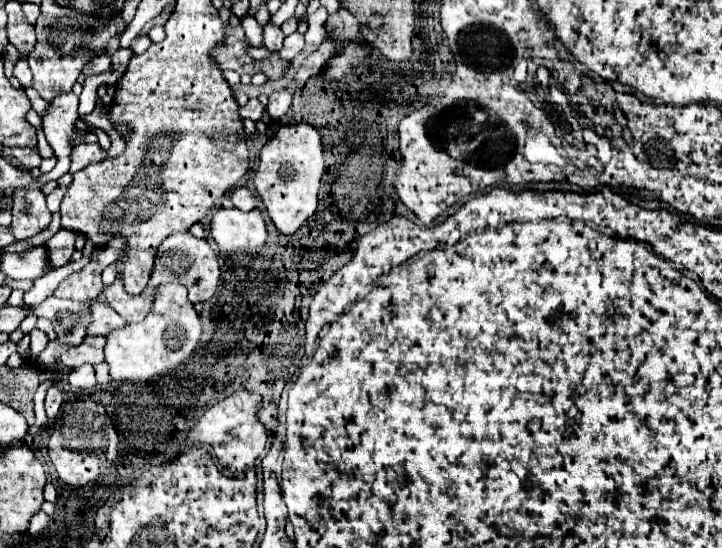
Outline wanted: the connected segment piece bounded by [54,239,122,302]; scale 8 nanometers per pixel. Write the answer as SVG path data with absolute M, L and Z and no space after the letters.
M114 239L98 255L92 255L90 263L82 271L72 273L70 277L66 277L60 283L60 287L56 289L54 296L73 301L94 301L104 289L104 285L102 285L102 271L104 271L104 267L108 267L110 263L116 261L118 249L122 249L122 239Z

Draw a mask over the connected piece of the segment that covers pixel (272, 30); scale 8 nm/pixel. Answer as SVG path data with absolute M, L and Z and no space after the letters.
M264 25L264 47L268 51L280 51L284 41L284 33L280 27L274 25Z

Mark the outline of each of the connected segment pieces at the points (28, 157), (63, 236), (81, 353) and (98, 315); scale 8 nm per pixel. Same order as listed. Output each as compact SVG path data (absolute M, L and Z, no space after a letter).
M6 147L2 151L2 157L14 157L28 169L38 169L40 161L42 161L42 157L38 155L38 149L32 149L32 147L14 147L14 149Z
M60 229L52 239L46 241L46 249L48 249L48 263L52 269L58 269L62 265L66 265L74 253L74 239L78 237L78 233L70 233Z
M90 335L82 341L82 345L68 349L64 355L60 355L56 359L56 363L62 367L80 367L84 363L96 365L96 363L104 361L104 343L106 343L104 337Z
M94 301L94 305L92 305L92 323L90 323L88 335L90 333L108 335L110 331L120 329L122 325L126 325L126 321L118 313L114 313L114 309L110 305Z

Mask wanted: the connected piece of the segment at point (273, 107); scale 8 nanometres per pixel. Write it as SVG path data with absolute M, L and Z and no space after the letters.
M282 89L282 91L276 91L268 97L266 111L272 119L278 119L278 117L286 115L286 111L290 109L290 103L292 103L292 95L286 89Z

